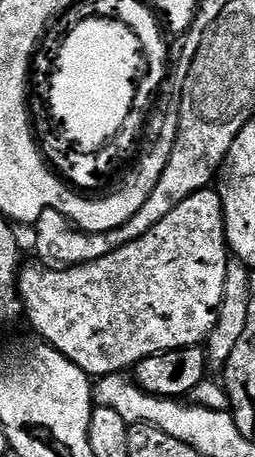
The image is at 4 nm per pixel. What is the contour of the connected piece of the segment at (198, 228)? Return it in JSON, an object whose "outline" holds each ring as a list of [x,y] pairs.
{"outline":[[[208,188],[198,190],[189,200],[181,200],[165,220],[158,222],[145,236],[117,248],[109,256],[86,262],[83,266],[69,266],[56,268],[51,264],[38,264],[39,266],[24,265],[19,271],[19,296],[25,311],[25,318],[31,321],[33,329],[39,333],[38,337],[55,350],[60,350],[73,364],[77,364],[89,376],[102,376],[130,371],[136,363],[145,360],[154,354],[166,350],[176,350],[184,346],[197,346],[206,343],[217,324],[217,316],[221,308],[221,300],[225,296],[225,268],[229,261],[229,247],[227,233],[225,232],[225,216],[223,215],[223,201],[218,189]]]}

